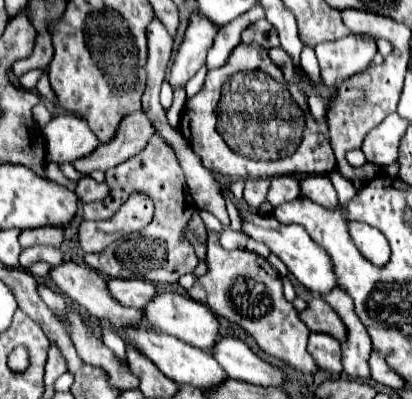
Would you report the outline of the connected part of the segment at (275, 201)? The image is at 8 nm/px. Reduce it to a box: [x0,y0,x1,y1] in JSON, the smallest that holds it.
[268,176,300,208]

